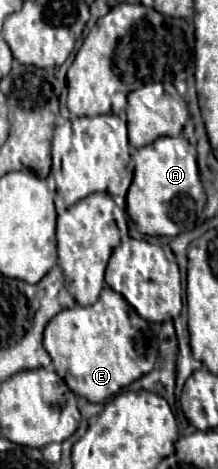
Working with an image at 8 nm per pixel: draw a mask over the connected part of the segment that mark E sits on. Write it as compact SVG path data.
M105 287L99 301L91 307L75 305L73 309L63 309L57 313L45 327L43 347L47 349L55 371L65 379L67 387L75 395L85 397L91 403L103 403L105 399L117 395L121 387L129 386L131 381L153 369L155 341L147 341L147 355L137 355L135 337L139 335L143 321L123 299L123 295L111 287Z

